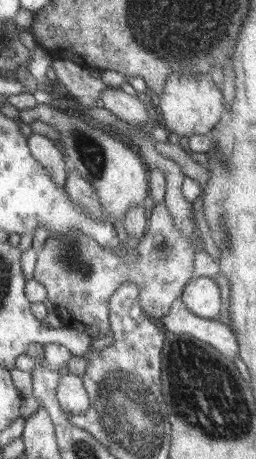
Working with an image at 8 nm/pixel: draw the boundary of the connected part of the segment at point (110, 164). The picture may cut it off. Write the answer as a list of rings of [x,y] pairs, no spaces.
[[[36,104],[35,107],[22,109],[19,115],[23,123],[46,123],[58,133],[64,145],[65,157],[83,179],[94,187],[107,219],[114,222],[123,220],[130,209],[137,205],[142,206],[142,201],[148,197],[148,181],[146,181],[148,167],[142,163],[138,153],[134,153],[122,141],[110,137],[100,129],[86,125],[80,117],[72,117],[67,112],[46,104]]]

